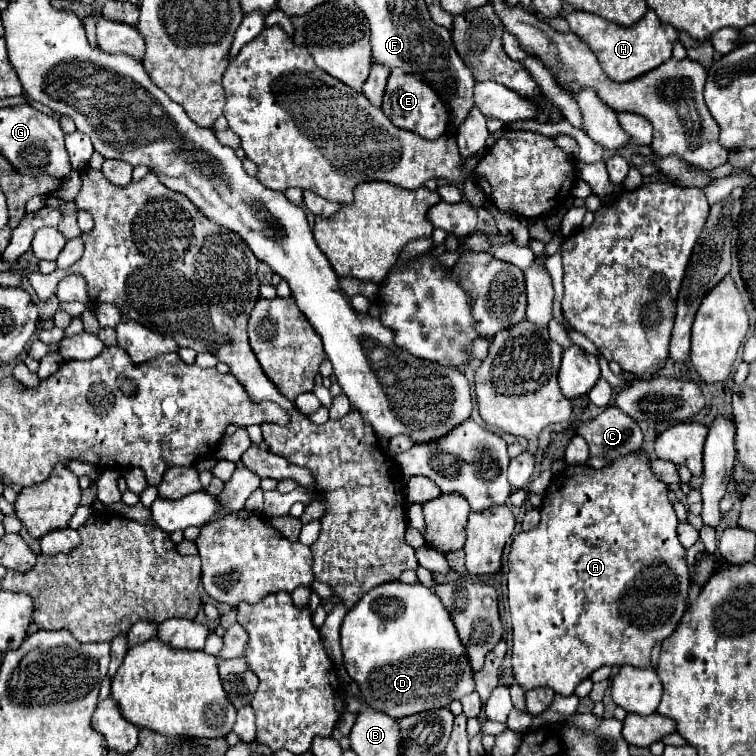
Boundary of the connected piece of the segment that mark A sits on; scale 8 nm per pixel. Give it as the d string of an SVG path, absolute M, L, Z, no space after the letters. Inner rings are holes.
M645 450L631 452L601 470L591 468L589 464L565 466L563 470L559 470L553 476L551 486L547 488L547 492L543 496L539 526L529 532L517 534L515 540L511 542L509 556L507 556L507 566L509 566L509 574L507 574L509 594L507 594L507 598L509 598L509 614L511 614L511 626L513 626L513 650L511 650L513 674L515 674L515 680L525 690L531 690L537 686L551 686L557 694L571 696L575 686L581 680L589 678L597 668L601 668L605 664L609 664L609 666L633 664L633 666L645 668L649 664L653 644L661 642L669 634L673 634L677 622L681 620L681 616L685 612L685 598L689 592L689 566L685 562L685 548L677 540L679 520L677 520L675 510L667 498L667 492L669 492L669 486L663 484L653 474L651 458Z

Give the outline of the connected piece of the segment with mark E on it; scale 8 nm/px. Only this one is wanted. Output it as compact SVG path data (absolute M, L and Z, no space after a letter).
M405 72L389 74L389 84L385 88L381 110L397 128L411 130L411 132L419 134L421 138L433 140L447 132L447 124L449 124L447 108L443 108L439 96L435 96L435 92L431 92L431 86L423 84L421 80L415 80L415 76L407 76Z

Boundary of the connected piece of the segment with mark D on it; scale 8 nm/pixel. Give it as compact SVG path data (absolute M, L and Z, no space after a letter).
M391 582L391 584L381 584L379 588L373 588L371 592L367 592L345 616L343 624L341 624L341 650L343 650L343 658L345 658L345 670L347 674L351 676L351 680L355 680L359 684L359 690L365 698L365 702L373 708L373 710L379 710L379 712L385 712L389 714L391 718L403 718L403 716L411 716L411 714L417 714L417 712L423 712L423 710L433 710L433 708L445 708L449 706L453 700L459 700L461 696L469 694L475 690L475 682L473 682L473 672L471 672L471 666L467 664L467 654L463 652L463 644L459 644L459 636L455 632L455 626L451 624L451 618L449 618L449 612L443 608L439 596L429 590L427 586L423 584L403 584L403 582Z

